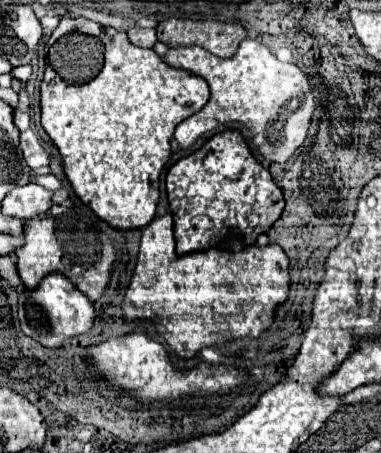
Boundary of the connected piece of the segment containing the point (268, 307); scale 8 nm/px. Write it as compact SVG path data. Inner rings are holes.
M165 214L161 218L155 218L147 228L143 228L137 266L127 294L121 302L121 310L125 322L153 322L157 334L165 338L175 356L187 360L193 358L205 346L215 348L245 336L259 338L259 334L273 324L277 306L287 300L289 284L289 260L285 252L275 244L269 244L265 248L253 244L245 248L233 248L231 252L225 252L225 248L209 248L207 252L177 256L173 242L173 216Z

